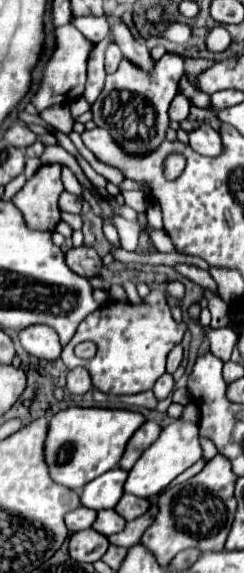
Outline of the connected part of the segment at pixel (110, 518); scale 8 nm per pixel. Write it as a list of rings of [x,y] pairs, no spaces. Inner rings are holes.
[[[104,509],[104,511],[98,511],[98,517],[92,527],[94,527],[94,531],[110,537],[110,535],[118,533],[120,529],[124,529],[124,525],[126,525],[126,521],[114,509]]]

